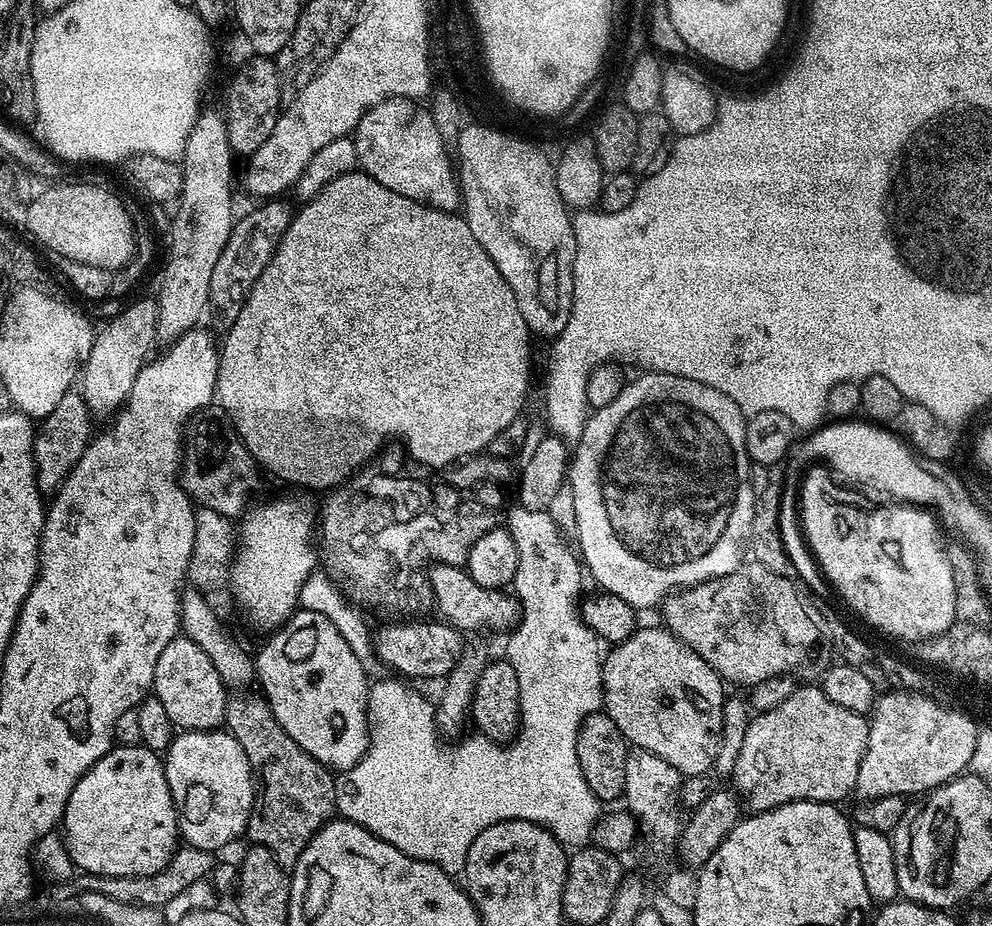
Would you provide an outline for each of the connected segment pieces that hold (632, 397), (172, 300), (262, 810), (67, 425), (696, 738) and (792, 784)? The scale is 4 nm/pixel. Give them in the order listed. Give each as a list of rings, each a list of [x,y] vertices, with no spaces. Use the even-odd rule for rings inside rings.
[[[645,371],[640,374],[637,380],[629,379],[625,383],[622,394],[618,394],[618,398],[614,398],[614,402],[610,402],[610,406],[602,406],[595,409],[589,415],[584,432],[580,435],[579,440],[575,441],[574,448],[576,448],[576,456],[571,457],[570,467],[572,466],[572,473],[569,471],[566,476],[567,483],[572,483],[572,508],[570,507],[570,516],[574,521],[576,520],[576,536],[580,539],[580,548],[578,547],[579,555],[582,557],[582,564],[585,569],[592,571],[592,576],[601,585],[599,586],[603,591],[612,593],[613,596],[622,598],[625,602],[634,609],[643,610],[648,608],[657,600],[661,594],[667,593],[669,590],[679,589],[681,586],[691,586],[693,584],[702,584],[706,580],[714,580],[717,576],[725,576],[741,567],[742,559],[740,555],[746,552],[746,545],[748,544],[748,535],[750,534],[750,521],[754,519],[754,506],[756,505],[757,492],[752,489],[752,469],[748,459],[748,451],[746,450],[746,430],[744,425],[746,417],[744,413],[738,410],[738,406],[730,398],[726,398],[726,394],[722,394],[722,390],[714,390],[714,386],[706,386],[702,382],[694,382],[690,378],[682,378],[678,374],[666,374],[665,372],[650,372]]]
[[[199,119],[188,136],[184,147],[182,167],[184,170],[184,189],[175,205],[176,217],[172,220],[172,237],[168,240],[168,261],[164,264],[164,281],[160,284],[160,296],[156,300],[156,339],[173,342],[182,334],[193,331],[203,314],[209,307],[208,291],[210,290],[210,274],[218,262],[218,254],[226,246],[232,233],[234,215],[232,216],[232,159],[234,153],[223,119]]]
[[[248,694],[229,699],[224,724],[238,746],[242,746],[254,773],[256,798],[248,816],[246,836],[252,844],[266,846],[283,868],[291,870],[305,846],[337,815],[337,777],[282,730],[263,695],[244,695]]]
[[[77,391],[68,392],[58,402],[48,416],[43,417],[41,428],[37,429],[32,443],[32,460],[36,472],[36,486],[41,495],[52,496],[59,491],[64,480],[72,472],[77,459],[88,447],[90,434],[90,419],[92,413],[85,403],[83,395]]]
[[[637,627],[630,638],[626,638],[621,644],[615,645],[615,647],[611,649],[612,653],[610,653],[609,656],[607,653],[607,655],[603,657],[604,703],[602,708],[603,711],[607,712],[608,717],[618,726],[618,730],[624,735],[629,745],[636,745],[640,748],[645,748],[647,751],[652,751],[658,758],[665,759],[670,766],[676,768],[681,777],[700,776],[704,771],[707,773],[709,769],[711,769],[712,763],[716,761],[716,755],[720,749],[720,739],[722,738],[723,730],[723,706],[726,701],[726,694],[724,694],[725,685],[714,669],[712,669],[693,648],[687,648],[684,643],[676,636],[673,636],[671,632],[665,630],[663,627],[660,628]]]
[[[823,687],[800,688],[769,712],[749,719],[746,736],[742,738],[742,750],[738,750],[738,762],[730,777],[731,783],[736,783],[739,799],[748,803],[747,811],[752,814],[768,812],[795,800],[817,800],[819,804],[841,802],[848,795],[853,795],[858,782],[858,770],[868,745],[868,726],[869,721],[854,714],[854,710],[846,710],[830,702]]]

